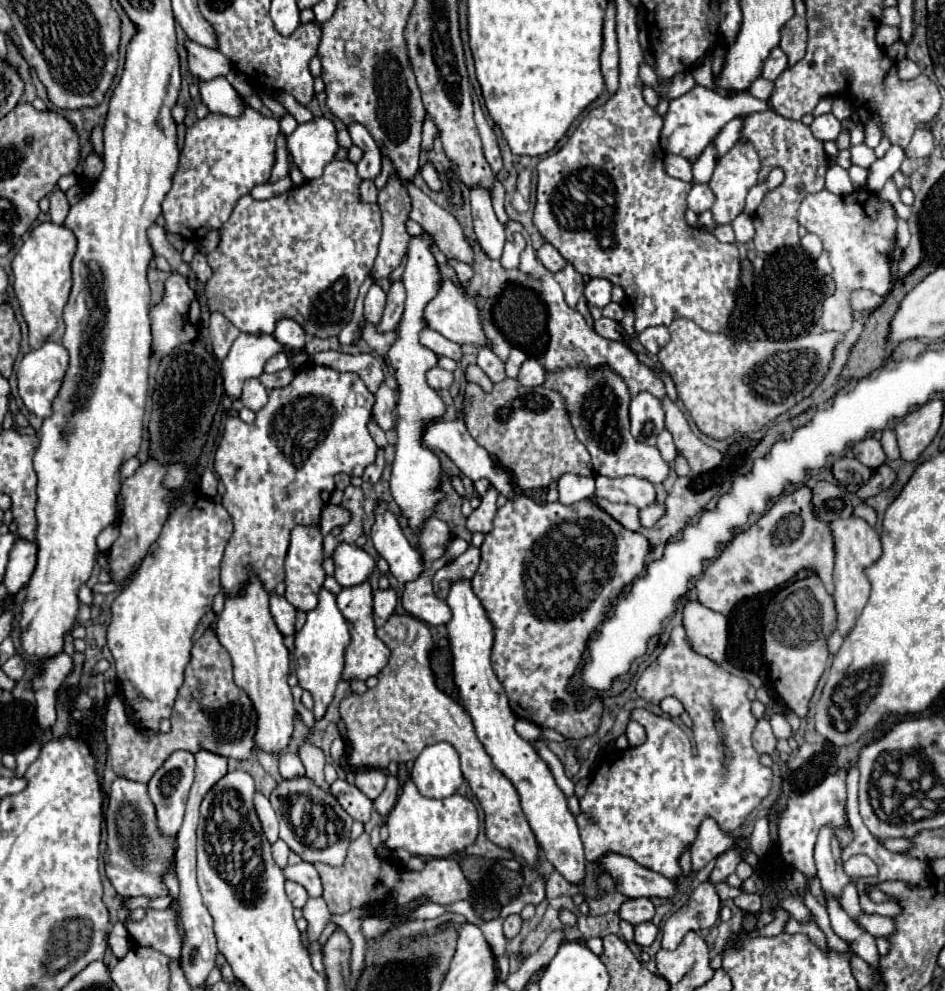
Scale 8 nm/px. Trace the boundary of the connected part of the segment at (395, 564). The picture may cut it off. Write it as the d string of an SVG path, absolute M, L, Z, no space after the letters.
M384 499L376 501L374 525L370 535L376 551L388 561L390 573L400 583L408 583L420 577L420 573L424 571L424 565L420 563L420 553L410 545L404 529L398 523L398 515L390 513Z

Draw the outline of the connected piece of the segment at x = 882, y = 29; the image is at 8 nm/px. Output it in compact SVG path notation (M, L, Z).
M880 25L878 33L876 33L876 41L880 47L888 47L892 45L896 39L900 39L900 31L898 27L888 27L888 25Z

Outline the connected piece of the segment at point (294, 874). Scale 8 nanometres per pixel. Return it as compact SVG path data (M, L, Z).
M298 863L298 865L288 865L284 869L286 879L300 883L310 897L320 897L322 895L322 883L320 883L320 875L316 871L316 867L312 863Z

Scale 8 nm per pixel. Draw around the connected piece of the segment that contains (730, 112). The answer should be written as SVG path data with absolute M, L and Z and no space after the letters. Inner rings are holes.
M694 85L688 93L684 93L682 97L676 97L670 101L668 113L664 115L664 127L662 127L662 135L660 135L660 145L666 153L674 153L674 155L682 155L688 161L694 161L702 149L716 139L716 135L722 131L722 127L738 117L738 115L750 115L756 111L764 111L768 109L768 101L760 101L752 95L734 95L734 97L724 97L720 93L716 93L714 89L702 87L702 85Z

